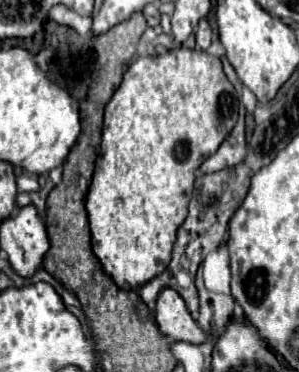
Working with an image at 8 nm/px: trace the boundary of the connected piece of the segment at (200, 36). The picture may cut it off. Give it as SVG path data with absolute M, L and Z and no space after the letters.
M201 20L199 24L197 24L197 32L195 32L195 36L197 36L197 48L199 50L207 50L209 46L211 46L211 28L209 28L209 22L207 20Z

